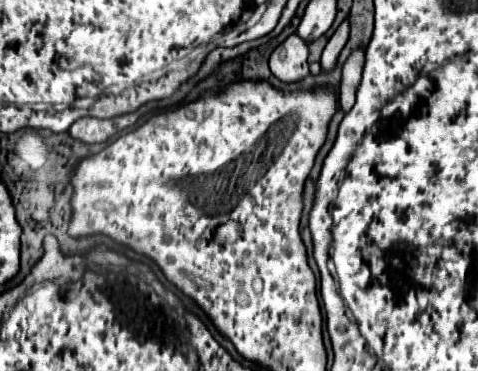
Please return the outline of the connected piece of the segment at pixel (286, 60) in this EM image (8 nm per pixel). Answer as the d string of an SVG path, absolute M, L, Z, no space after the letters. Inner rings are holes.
M291 34L283 44L273 50L269 58L269 68L273 76L285 84L303 80L309 74L307 44L297 34Z

